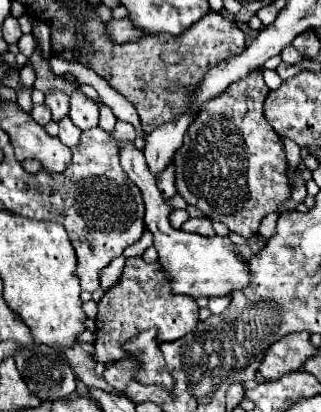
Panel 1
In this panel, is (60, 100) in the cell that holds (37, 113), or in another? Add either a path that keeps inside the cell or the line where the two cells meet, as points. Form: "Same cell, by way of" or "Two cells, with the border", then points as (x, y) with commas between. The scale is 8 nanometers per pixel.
Two cells, with the border (45, 103), (51, 108), (52, 120)

